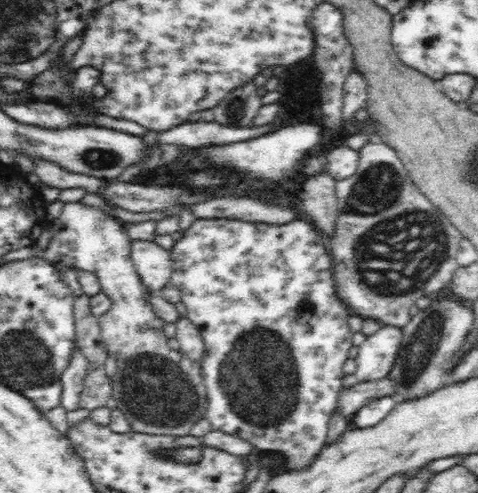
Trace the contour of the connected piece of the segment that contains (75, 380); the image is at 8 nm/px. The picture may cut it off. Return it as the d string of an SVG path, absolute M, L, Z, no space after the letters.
M74 347L70 362L61 376L61 406L67 411L80 408L79 402L83 392L84 377L87 375L87 358L84 353Z

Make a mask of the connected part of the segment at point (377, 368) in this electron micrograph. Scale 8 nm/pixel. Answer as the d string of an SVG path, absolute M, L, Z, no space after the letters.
M382 325L380 330L364 339L355 358L355 375L359 382L386 378L402 348L402 330Z

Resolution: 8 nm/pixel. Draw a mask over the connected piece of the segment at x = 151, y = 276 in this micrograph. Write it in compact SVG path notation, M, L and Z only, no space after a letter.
M131 241L130 256L134 268L149 290L159 292L172 278L170 251L154 241Z

